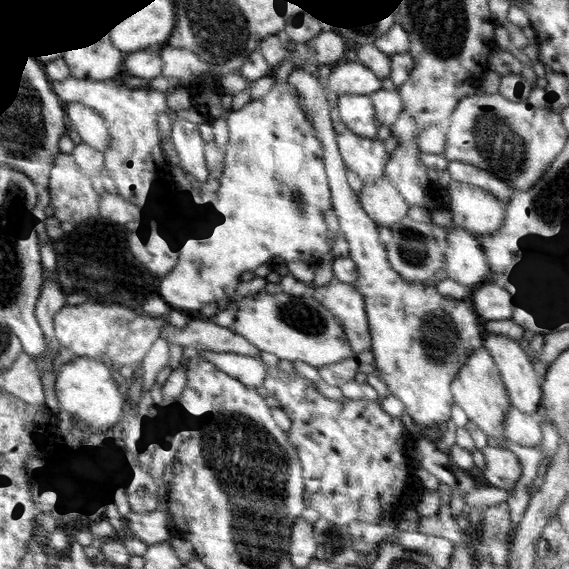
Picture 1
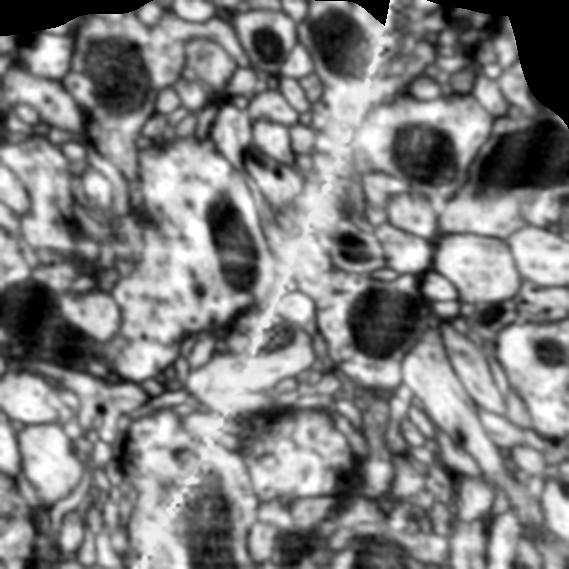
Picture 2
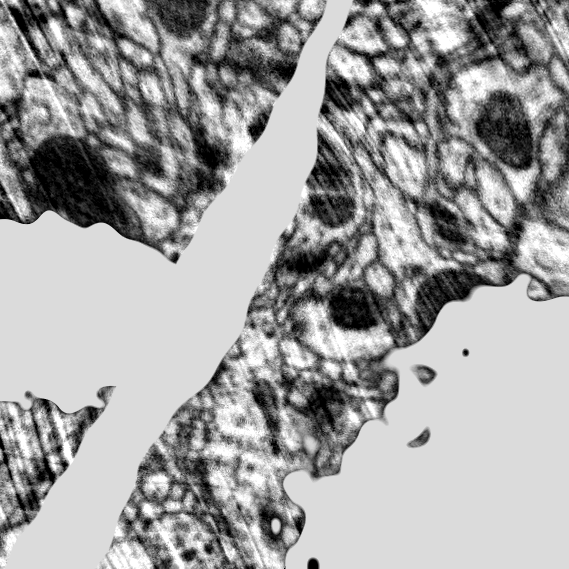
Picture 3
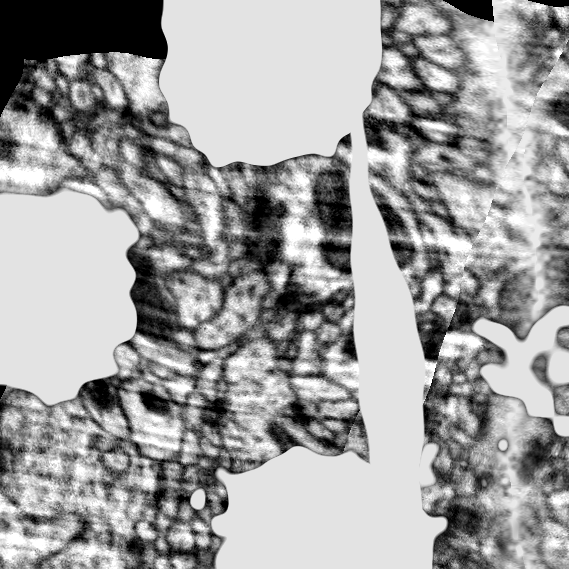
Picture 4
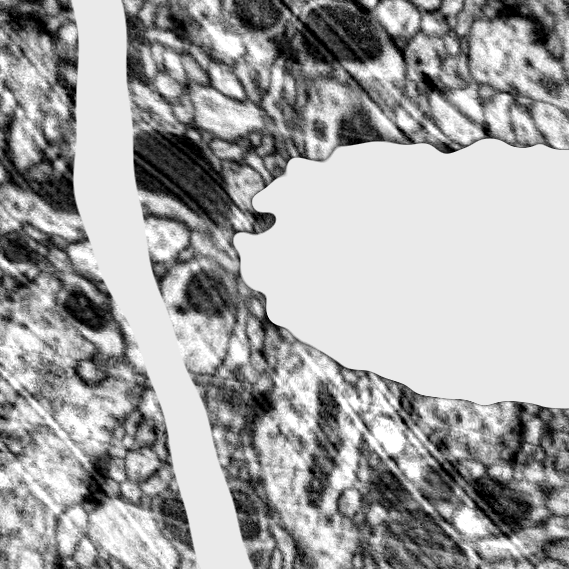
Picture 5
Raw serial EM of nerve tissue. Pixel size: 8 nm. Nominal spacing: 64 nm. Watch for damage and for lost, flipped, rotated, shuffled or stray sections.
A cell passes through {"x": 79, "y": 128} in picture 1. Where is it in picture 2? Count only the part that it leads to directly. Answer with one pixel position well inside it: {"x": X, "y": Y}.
{"x": 7, "y": 189}

